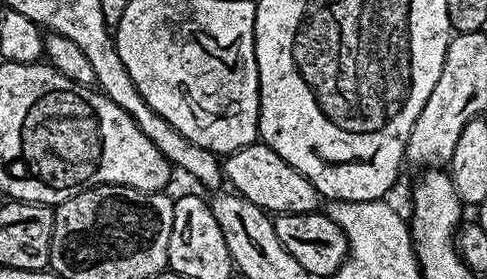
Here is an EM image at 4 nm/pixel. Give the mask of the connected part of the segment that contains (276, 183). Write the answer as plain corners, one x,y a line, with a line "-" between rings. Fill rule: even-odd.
257,142
227,153
222,160
222,176
239,195
269,214
306,214
321,207
320,191
301,172
294,170
269,144

